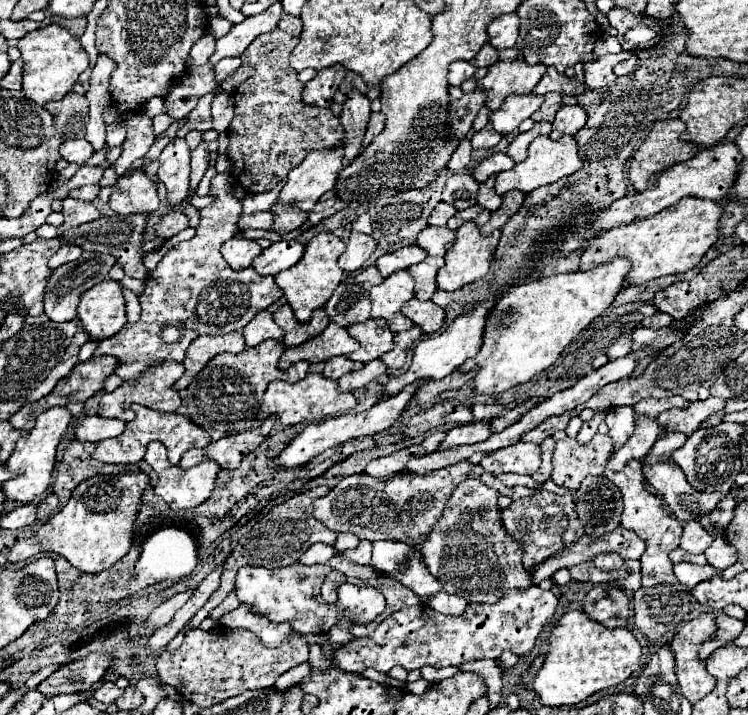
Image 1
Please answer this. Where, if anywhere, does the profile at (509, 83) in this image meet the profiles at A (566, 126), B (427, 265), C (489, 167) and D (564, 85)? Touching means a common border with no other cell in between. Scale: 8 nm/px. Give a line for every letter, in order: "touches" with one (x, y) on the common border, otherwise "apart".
A: apart
B: apart
C: apart
D: touches (540, 79)

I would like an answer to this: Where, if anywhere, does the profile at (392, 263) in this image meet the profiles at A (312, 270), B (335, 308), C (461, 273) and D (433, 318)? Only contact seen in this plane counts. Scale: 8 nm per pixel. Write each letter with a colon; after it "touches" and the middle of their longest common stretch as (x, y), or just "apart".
A: apart
B: touches (378, 271)
C: apart
D: apart

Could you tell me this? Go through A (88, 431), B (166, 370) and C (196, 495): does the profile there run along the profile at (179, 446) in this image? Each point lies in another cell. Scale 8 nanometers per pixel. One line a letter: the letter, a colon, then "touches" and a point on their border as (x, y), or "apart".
A: touches (113, 437)
B: touches (148, 408)
C: touches (165, 451)

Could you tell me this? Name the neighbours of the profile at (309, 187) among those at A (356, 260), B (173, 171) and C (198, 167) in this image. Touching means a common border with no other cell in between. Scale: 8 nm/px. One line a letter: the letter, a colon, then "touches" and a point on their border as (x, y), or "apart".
A: apart
B: apart
C: apart

